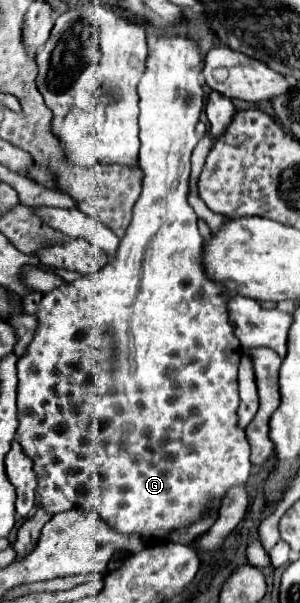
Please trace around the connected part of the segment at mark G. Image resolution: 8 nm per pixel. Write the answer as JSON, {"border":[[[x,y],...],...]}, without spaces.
{"border":[[[162,34],[156,38],[148,60],[142,80],[138,84],[140,96],[140,158],[138,164],[144,170],[144,186],[142,194],[134,206],[132,222],[126,230],[126,236],[120,240],[120,248],[116,258],[102,268],[98,274],[84,276],[76,282],[66,284],[60,290],[48,292],[42,296],[38,308],[40,326],[32,344],[28,346],[24,358],[18,360],[18,442],[22,444],[24,452],[34,460],[34,470],[38,474],[38,498],[42,500],[44,508],[50,514],[66,512],[72,508],[82,510],[96,510],[110,526],[118,532],[140,532],[146,546],[158,544],[164,540],[166,532],[174,532],[184,528],[198,518],[202,518],[206,504],[210,500],[222,500],[226,490],[244,484],[250,474],[250,446],[244,436],[244,430],[238,428],[238,364],[242,358],[242,348],[238,338],[234,336],[234,328],[228,320],[228,300],[234,296],[226,286],[212,282],[202,266],[202,246],[204,240],[198,232],[198,218],[188,204],[188,178],[190,178],[190,156],[194,146],[198,144],[198,136],[194,126],[200,118],[204,108],[204,90],[200,84],[202,72],[202,50],[200,46],[188,36],[176,34]]]}

